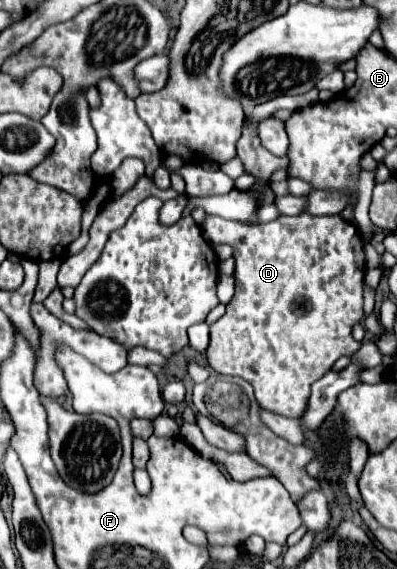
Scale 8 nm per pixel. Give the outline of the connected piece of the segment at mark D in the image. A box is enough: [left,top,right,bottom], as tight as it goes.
[202,214,364,418]

